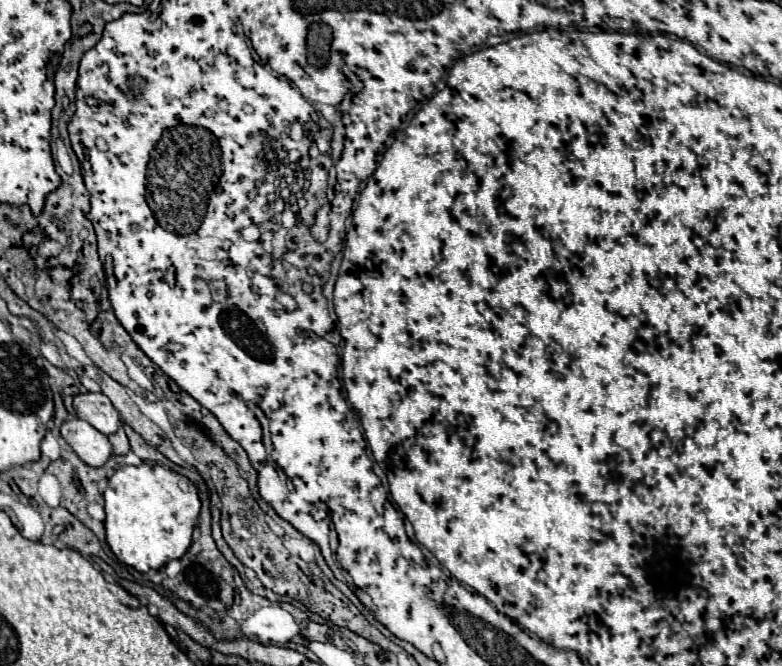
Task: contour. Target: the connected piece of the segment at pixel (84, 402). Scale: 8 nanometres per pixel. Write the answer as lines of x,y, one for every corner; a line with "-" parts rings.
76,394
74,396
74,410
78,418
92,424
102,434
114,434
120,424
120,414
112,406
112,402
104,394

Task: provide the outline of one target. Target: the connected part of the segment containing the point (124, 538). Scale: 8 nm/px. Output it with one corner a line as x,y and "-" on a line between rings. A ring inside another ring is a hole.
142,462
140,466
122,466
108,480
108,488
104,490
104,510
106,510
106,542
114,556
126,564
136,568
138,572
148,572
150,568
158,570
168,560
182,558
192,542
192,530
198,522
200,514
200,498
196,486
182,474
166,470
160,464

